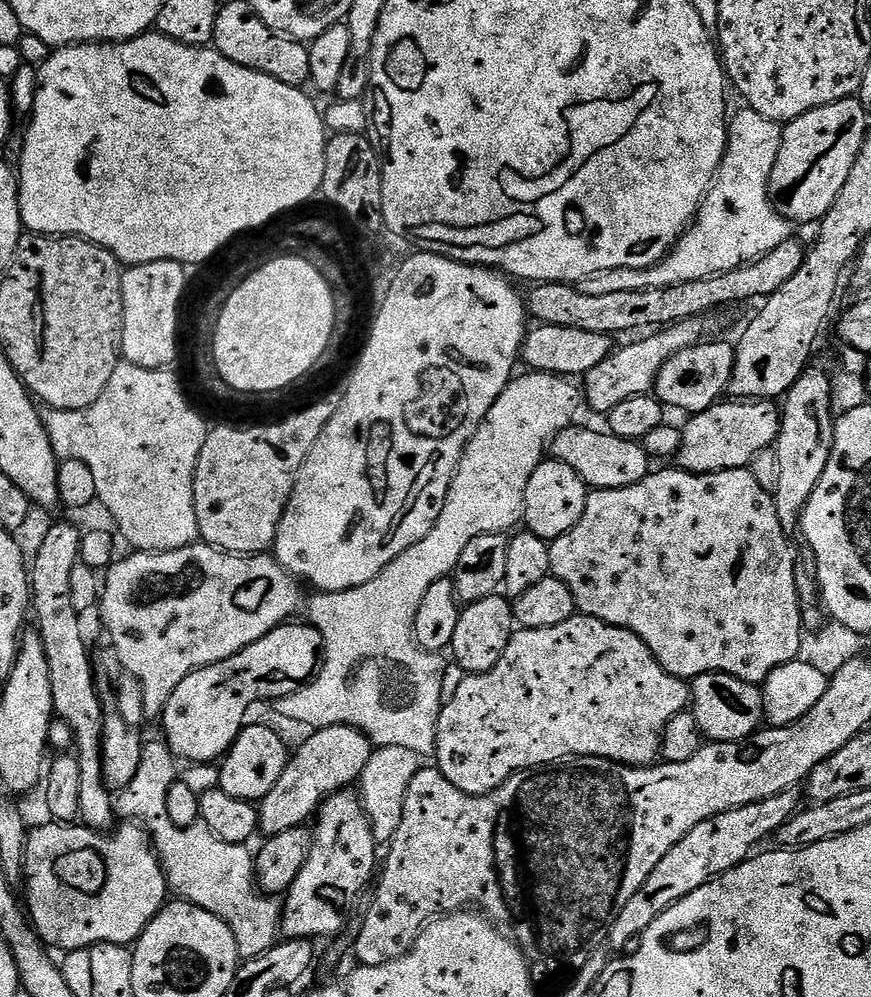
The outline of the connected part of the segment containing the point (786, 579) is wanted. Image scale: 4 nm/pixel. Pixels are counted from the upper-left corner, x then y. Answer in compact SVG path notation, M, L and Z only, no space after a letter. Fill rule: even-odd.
M675 466L668 467L665 472L649 471L648 476L634 486L597 488L589 491L586 510L582 510L582 518L578 518L578 522L569 532L549 543L550 573L562 582L566 582L566 590L574 594L576 611L579 615L598 618L610 626L618 626L638 634L638 638L646 642L654 658L658 658L660 665L671 676L691 682L702 674L721 672L730 674L742 682L763 685L765 678L774 670L778 670L778 666L797 659L800 640L806 631L796 585L798 561L796 561L796 552L788 541L791 540L789 533L784 532L782 522L778 522L778 510L772 501L771 492L762 490L762 486L758 486L758 478L754 478L754 474L748 468L694 474L684 472Z

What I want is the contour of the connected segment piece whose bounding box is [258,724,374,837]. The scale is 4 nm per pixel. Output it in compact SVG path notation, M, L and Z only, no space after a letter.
M344 724L313 731L310 736L297 752L295 749L291 753L286 770L282 770L282 778L274 782L274 790L258 802L259 831L264 832L265 837L307 825L329 796L351 789L359 781L374 750L372 741L364 733Z

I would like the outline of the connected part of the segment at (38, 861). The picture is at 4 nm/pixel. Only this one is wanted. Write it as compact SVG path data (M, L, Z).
M68 822L47 823L29 831L24 859L24 879L28 888L26 910L40 939L49 949L61 948L64 954L79 948L90 949L95 944L135 945L170 896L168 879L164 877L164 867L152 846L151 836L135 822L121 823L109 833L93 832Z

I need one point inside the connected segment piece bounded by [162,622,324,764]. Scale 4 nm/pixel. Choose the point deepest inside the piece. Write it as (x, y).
(205, 715)

